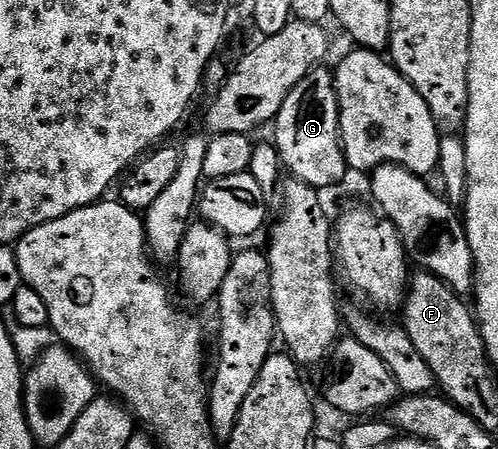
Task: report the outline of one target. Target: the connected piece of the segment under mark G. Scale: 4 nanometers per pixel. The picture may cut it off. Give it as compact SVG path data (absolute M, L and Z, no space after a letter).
M316 67L284 99L284 107L280 107L277 117L272 122L274 136L272 142L278 149L281 168L295 181L308 183L313 189L325 191L329 185L338 185L348 174L346 156L342 154L342 139L338 135L338 96L334 90L333 72L326 67Z

